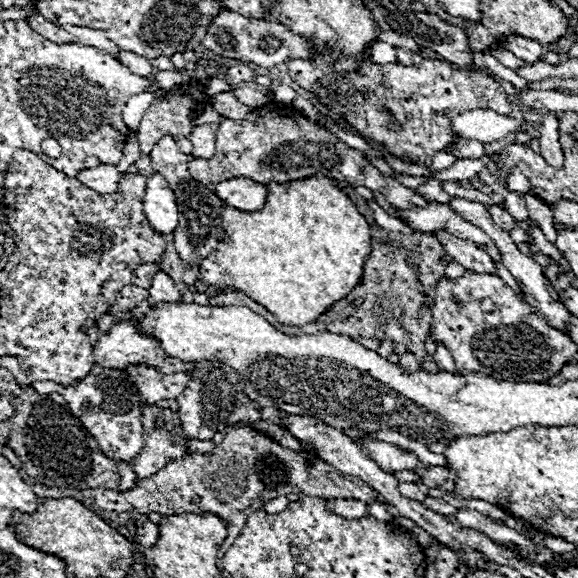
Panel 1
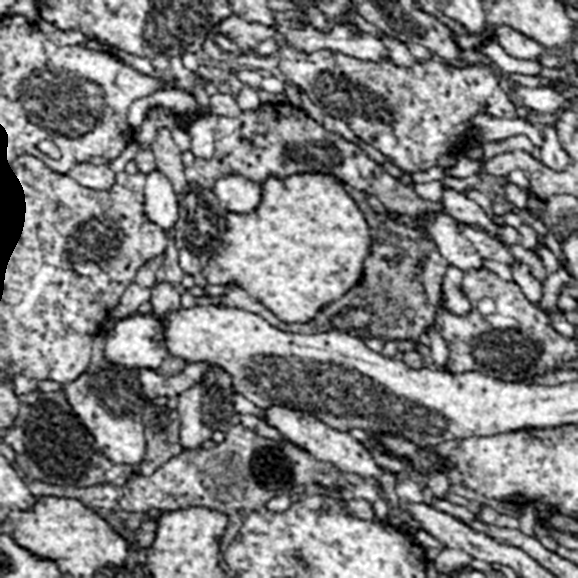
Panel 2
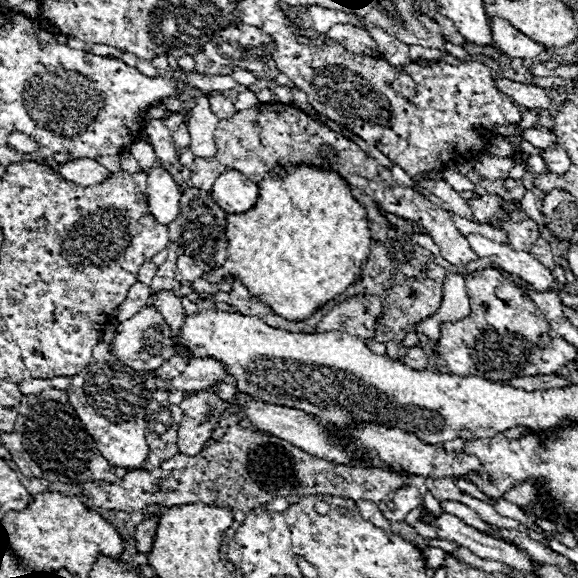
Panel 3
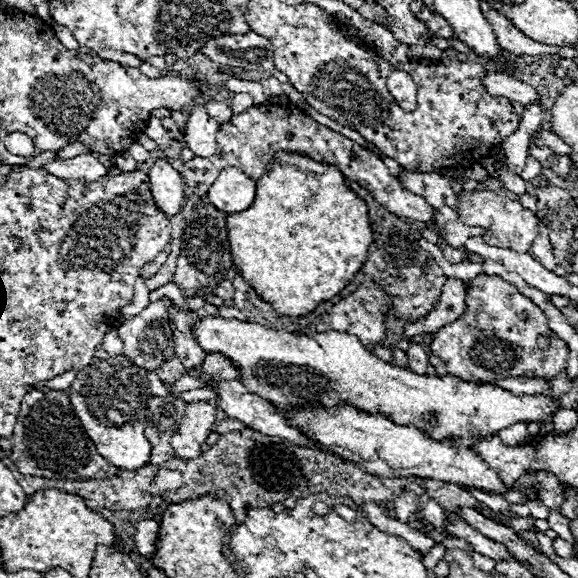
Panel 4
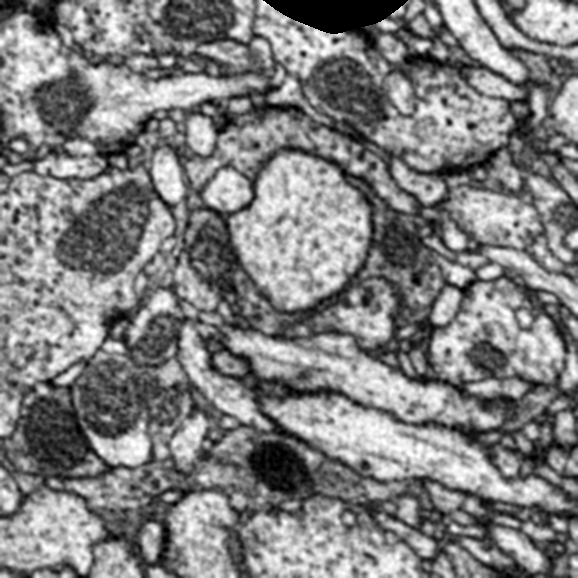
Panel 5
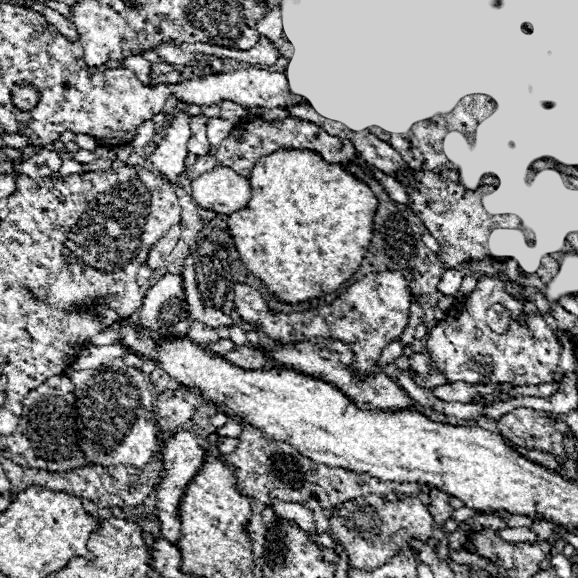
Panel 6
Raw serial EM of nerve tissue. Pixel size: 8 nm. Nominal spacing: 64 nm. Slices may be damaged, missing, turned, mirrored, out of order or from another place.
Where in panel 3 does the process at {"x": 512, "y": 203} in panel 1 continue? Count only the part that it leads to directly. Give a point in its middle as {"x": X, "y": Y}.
{"x": 516, "y": 190}

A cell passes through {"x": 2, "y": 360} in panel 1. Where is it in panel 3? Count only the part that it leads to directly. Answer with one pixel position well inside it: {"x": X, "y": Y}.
{"x": 28, "y": 387}

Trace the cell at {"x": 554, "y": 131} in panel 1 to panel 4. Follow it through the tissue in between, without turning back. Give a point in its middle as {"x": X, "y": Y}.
{"x": 562, "y": 164}

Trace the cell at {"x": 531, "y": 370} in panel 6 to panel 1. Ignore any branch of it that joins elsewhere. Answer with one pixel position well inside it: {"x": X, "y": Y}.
{"x": 514, "y": 343}

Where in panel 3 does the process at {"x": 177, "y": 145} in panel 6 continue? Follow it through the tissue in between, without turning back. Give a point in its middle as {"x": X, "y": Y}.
{"x": 163, "y": 193}

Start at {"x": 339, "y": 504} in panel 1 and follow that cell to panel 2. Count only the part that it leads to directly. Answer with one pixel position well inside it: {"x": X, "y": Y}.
{"x": 356, "y": 507}

